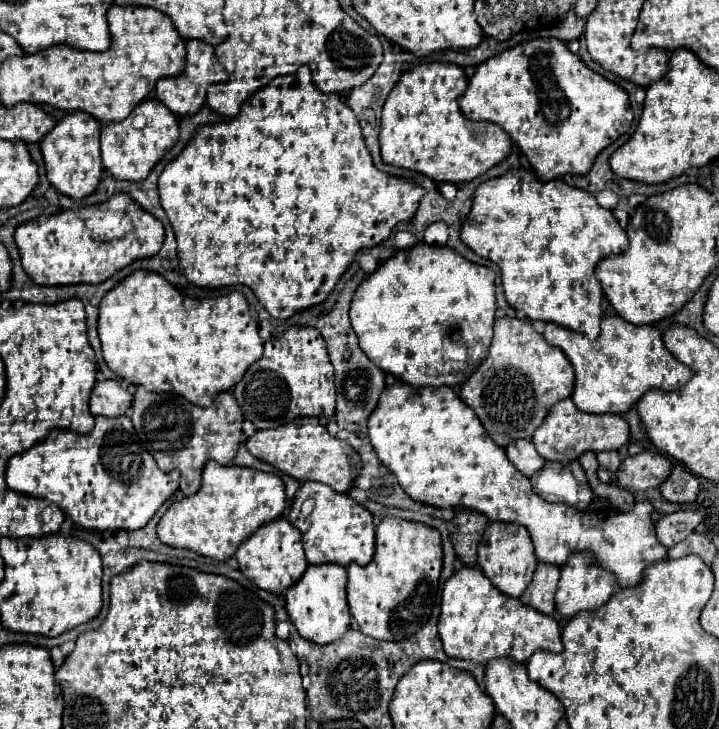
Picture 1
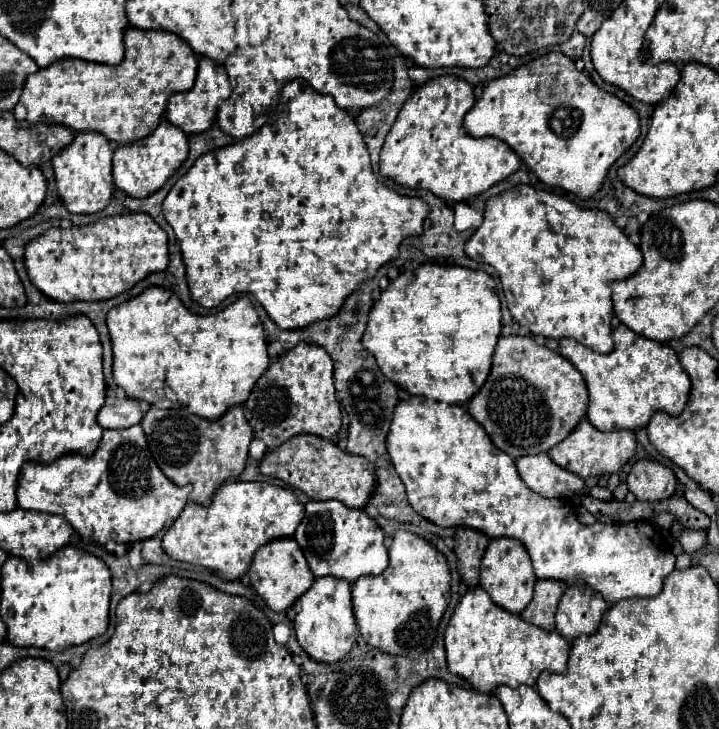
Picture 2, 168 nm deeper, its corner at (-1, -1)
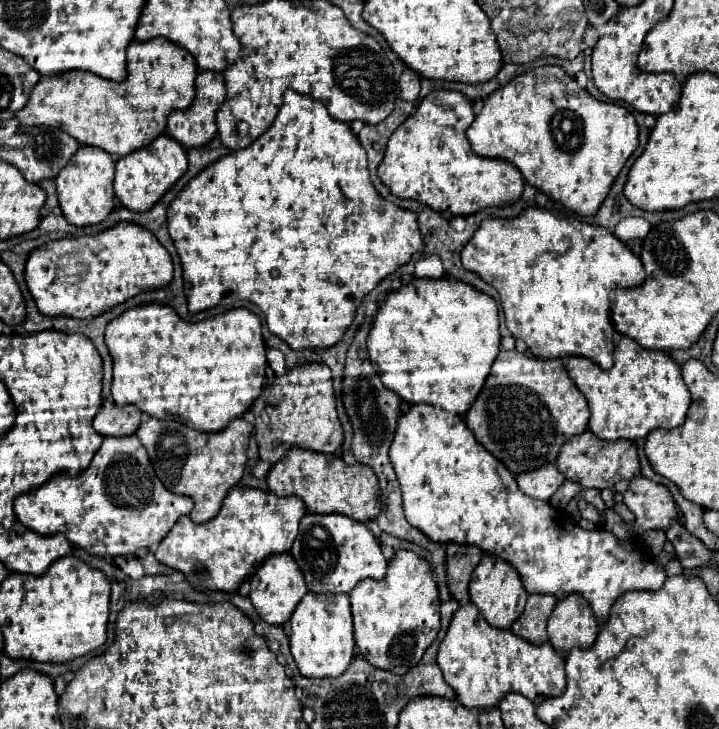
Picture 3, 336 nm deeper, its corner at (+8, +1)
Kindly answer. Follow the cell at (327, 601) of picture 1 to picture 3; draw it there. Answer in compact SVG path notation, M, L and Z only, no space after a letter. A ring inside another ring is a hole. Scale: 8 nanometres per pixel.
M307 592L291 614L291 654L299 666L299 672L309 678L335 678L343 674L355 656L353 620L349 608L349 596L337 594L311 594Z

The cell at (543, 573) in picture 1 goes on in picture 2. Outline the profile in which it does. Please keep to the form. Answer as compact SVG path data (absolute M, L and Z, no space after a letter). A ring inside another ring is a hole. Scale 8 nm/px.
M538 580L534 588L534 598L520 614L520 618L528 624L544 628L546 632L554 630L554 614L564 590L564 584L556 584L556 580Z

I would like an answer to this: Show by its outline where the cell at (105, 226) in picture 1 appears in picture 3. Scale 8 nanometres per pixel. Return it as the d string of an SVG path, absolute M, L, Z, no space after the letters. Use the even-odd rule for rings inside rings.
M121 222L119 226L111 226L97 234L83 234L75 238L47 242L29 254L25 264L27 288L31 296L35 298L41 314L47 314L47 316L63 314L73 318L93 318L143 290L167 286L171 278L173 278L173 262L169 252L151 234L151 230L143 226L135 226L131 222Z

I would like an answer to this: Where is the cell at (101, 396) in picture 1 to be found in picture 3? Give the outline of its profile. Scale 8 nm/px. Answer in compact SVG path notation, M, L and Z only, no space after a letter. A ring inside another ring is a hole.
M105 400L99 414L93 420L93 428L101 436L129 436L141 424L141 412L137 406L117 406L111 400Z

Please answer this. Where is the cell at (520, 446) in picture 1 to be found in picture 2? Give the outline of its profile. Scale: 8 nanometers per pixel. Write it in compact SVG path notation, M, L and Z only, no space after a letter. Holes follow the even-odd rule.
M548 454L524 456L516 460L516 466L526 486L544 498L570 498L584 486L582 478L552 464Z

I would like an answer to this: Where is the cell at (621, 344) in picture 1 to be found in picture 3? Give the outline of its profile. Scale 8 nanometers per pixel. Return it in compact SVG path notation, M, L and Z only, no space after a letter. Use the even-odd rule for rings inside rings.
M621 336L613 350L613 368L603 370L583 356L567 358L567 372L587 398L591 418L589 430L603 440L637 440L655 428L677 428L683 424L691 396L681 378L681 366L667 352L641 348L631 338Z

